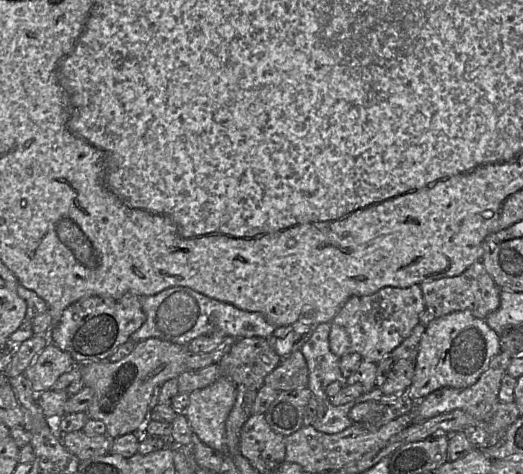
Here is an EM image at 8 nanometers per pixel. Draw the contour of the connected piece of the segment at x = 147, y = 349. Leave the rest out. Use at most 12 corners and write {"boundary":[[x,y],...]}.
{"boundary":[[148,338],[119,361],[80,363],[85,412],[111,440],[141,433],[153,389],[187,346]]}

